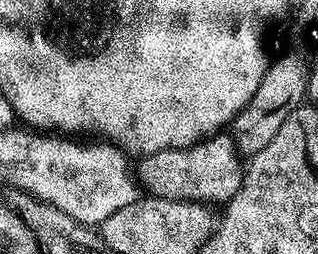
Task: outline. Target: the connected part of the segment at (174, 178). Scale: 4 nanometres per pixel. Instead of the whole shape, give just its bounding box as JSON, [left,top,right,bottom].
[134,132,242,204]

